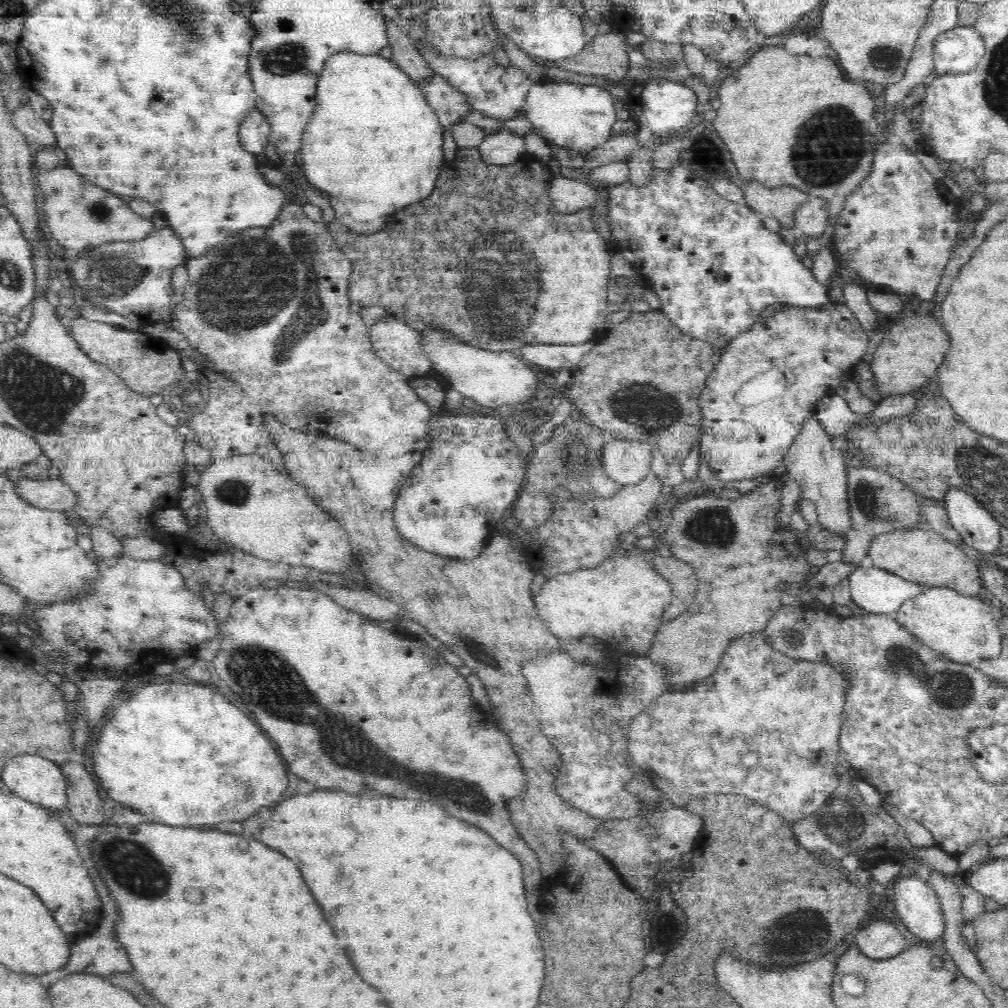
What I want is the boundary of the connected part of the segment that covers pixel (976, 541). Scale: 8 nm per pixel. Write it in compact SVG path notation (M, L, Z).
M950 488L942 503L952 527L960 533L964 544L978 551L998 554L1001 544L1001 527L994 516L983 508L976 497L962 490Z

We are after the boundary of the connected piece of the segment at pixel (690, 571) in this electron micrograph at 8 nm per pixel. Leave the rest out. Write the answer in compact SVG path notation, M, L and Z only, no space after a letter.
M656 556L650 564L670 584L671 602L663 613L664 621L671 621L694 605L698 579L693 566L676 557Z

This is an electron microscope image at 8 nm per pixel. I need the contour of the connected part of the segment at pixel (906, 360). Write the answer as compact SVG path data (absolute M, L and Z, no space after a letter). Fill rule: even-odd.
M914 314L890 326L869 362L873 380L882 398L910 395L914 390L919 390L930 378L935 377L934 374L942 364L948 348L948 336L944 334L942 325L932 316Z

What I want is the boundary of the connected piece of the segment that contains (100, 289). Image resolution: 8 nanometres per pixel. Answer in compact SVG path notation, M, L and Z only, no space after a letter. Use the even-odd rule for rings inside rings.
M166 226L154 229L146 238L135 241L114 241L102 243L94 248L84 250L76 262L69 267L68 276L71 277L74 288L86 290L87 303L99 306L104 311L115 312L124 316L139 316L142 319L165 319L171 313L173 290L170 288L170 278L176 266L186 262L181 240L176 236L173 228Z

